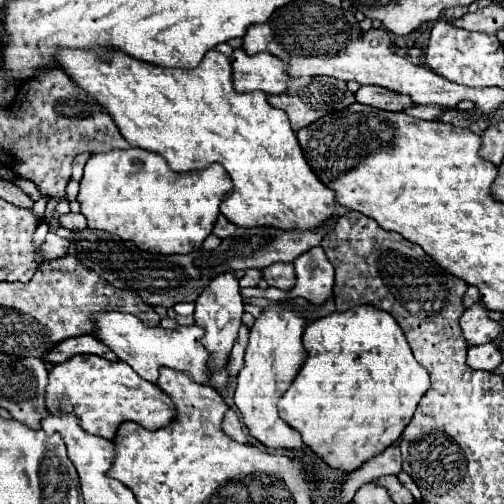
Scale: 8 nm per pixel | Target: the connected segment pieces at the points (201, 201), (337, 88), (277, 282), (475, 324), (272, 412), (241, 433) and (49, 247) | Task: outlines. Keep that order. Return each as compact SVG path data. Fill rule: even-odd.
M129 148L99 152L89 158L81 178L77 202L81 204L81 214L87 218L89 228L117 234L121 240L131 240L137 248L149 250L153 254L189 254L201 248L203 240L211 234L219 216L221 200L225 200L229 192L233 192L233 182L219 164L199 172L173 174L163 156L143 148Z
M313 76L313 78L291 78L287 82L287 92L267 96L267 100L273 108L279 108L289 116L291 128L297 132L329 112L345 110L355 102L355 96L347 90L347 84L343 80L337 80L331 76Z
M277 262L271 268L263 270L263 278L273 288L291 290L295 286L295 268L293 268L293 264L281 264L281 262Z
M479 302L469 306L463 312L463 316L459 318L459 326L463 330L463 338L465 338L467 346L493 342L501 334L501 324L487 318L487 310Z
M271 306L267 308L251 328L249 346L245 352L245 366L237 376L235 404L241 412L243 424L249 430L249 436L259 440L267 448L293 448L303 450L303 440L297 430L287 426L277 414L277 400L293 382L293 376L301 370L305 362L305 348L301 336L305 332L305 320L299 312L291 310L293 306Z
M229 410L225 414L225 418L223 418L223 432L229 438L233 438L235 442L247 442L247 432L245 432L243 424L239 422L239 418L237 418L237 414L233 410Z
M49 232L45 242L39 246L39 252L41 252L43 260L55 260L55 258L65 256L67 248L69 248L69 242L65 238L59 238L57 234Z

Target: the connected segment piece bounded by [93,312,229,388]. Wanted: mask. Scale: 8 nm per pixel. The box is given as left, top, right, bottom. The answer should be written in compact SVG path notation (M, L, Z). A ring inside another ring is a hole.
M103 312L93 314L93 324L95 324L93 336L99 338L101 342L105 342L105 346L109 346L109 350L113 350L121 362L127 362L147 382L157 380L161 366L183 372L197 384L207 384L213 388L223 388L229 380L227 366L215 374L209 372L209 368L207 368L209 352L201 344L205 330L197 324L165 330L161 326L147 326L133 314L103 314Z

